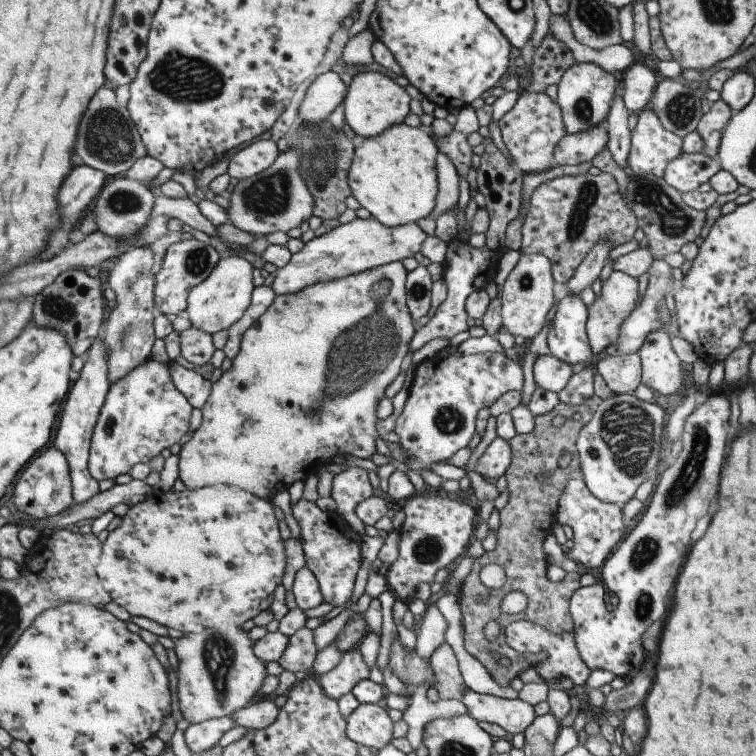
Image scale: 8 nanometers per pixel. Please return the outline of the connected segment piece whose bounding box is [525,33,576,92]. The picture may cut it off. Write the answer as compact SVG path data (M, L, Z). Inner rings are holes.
M548 33L535 48L533 62L530 66L531 83L526 91L545 92L550 86L557 86L563 72L568 70L576 60L571 50Z

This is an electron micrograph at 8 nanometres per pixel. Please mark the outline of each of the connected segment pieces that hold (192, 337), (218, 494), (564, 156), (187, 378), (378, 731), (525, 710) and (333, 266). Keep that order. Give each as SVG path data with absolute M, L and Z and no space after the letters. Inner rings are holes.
M190 327L180 333L181 355L192 362L195 366L201 367L210 362L215 347L212 343L212 335L206 331Z
M210 485L198 490L186 489L181 492L168 492L155 488L142 502L129 507L122 517L122 523L118 528L109 532L106 541L102 543L102 554L96 565L96 574L100 579L104 590L108 591L111 600L118 606L125 608L131 616L145 616L166 626L175 628L183 634L199 633L203 628L218 629L224 624L242 626L248 619L253 619L262 610L268 610L274 600L274 590L281 584L284 568L286 566L284 541L280 537L276 514L270 500L264 500L254 496L245 490L226 485Z
M604 122L576 134L566 134L554 149L555 165L575 165L590 162L604 152L609 141Z
M170 360L168 366L176 388L184 394L193 408L202 408L210 396L213 382L197 370L188 370L175 361Z
M377 703L359 704L345 721L348 738L359 745L380 750L393 738L394 723Z
M466 686L463 689L466 689L466 692L461 701L474 720L499 724L510 734L524 733L537 715L537 707L520 698L483 695Z
M374 216L366 219L356 217L351 222L341 224L305 243L302 250L291 256L286 266L277 269L271 287L275 290L276 296L285 295L298 292L317 282L341 279L380 265L403 261L420 253L426 237L427 234L418 223L387 227Z

